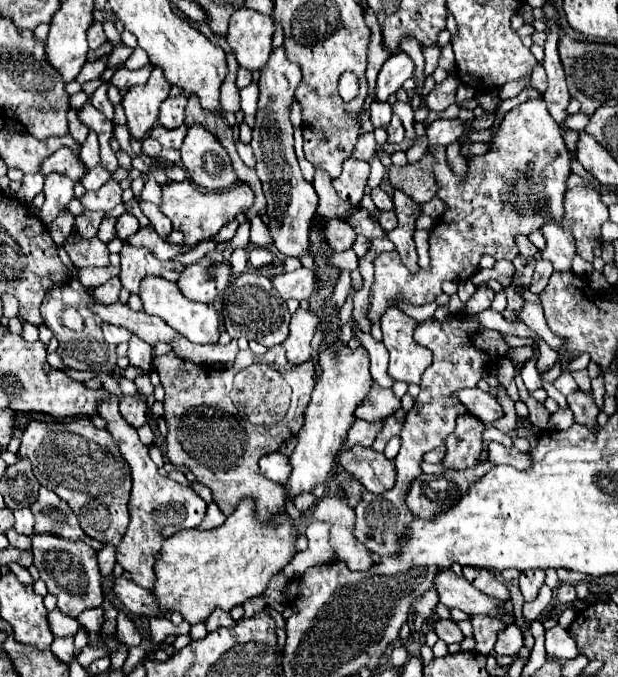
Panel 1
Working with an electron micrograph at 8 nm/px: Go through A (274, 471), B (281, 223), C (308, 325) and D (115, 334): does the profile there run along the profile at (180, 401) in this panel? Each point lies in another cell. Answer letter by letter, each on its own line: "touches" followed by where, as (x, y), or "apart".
A: touches (263, 474)
B: apart
C: touches (288, 359)
D: apart

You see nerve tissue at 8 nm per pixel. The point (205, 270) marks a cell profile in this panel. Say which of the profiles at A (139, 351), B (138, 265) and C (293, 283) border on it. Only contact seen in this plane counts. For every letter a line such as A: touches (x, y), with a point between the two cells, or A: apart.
A: apart
B: touches (181, 272)
C: apart

